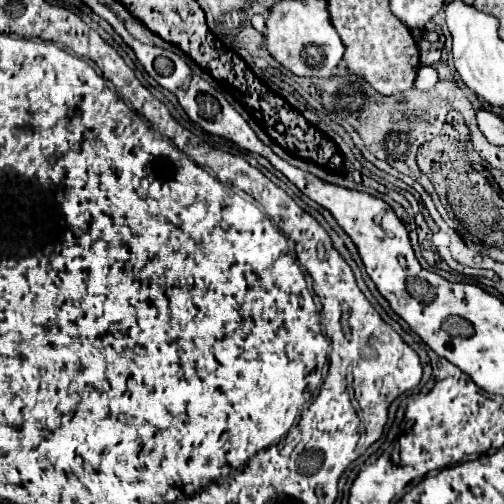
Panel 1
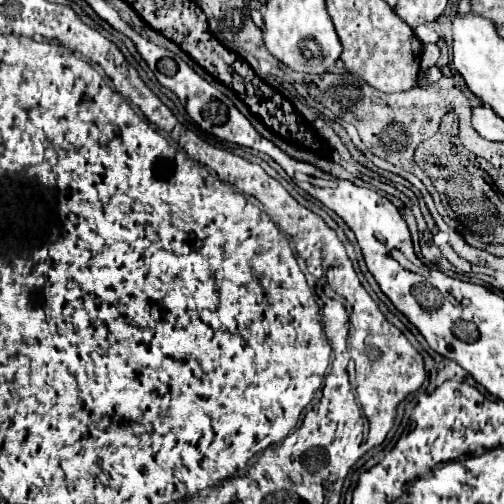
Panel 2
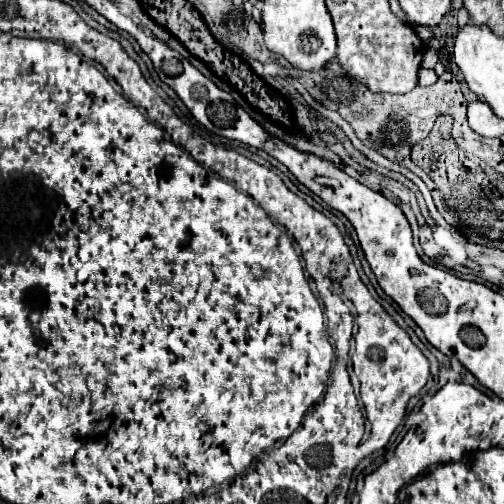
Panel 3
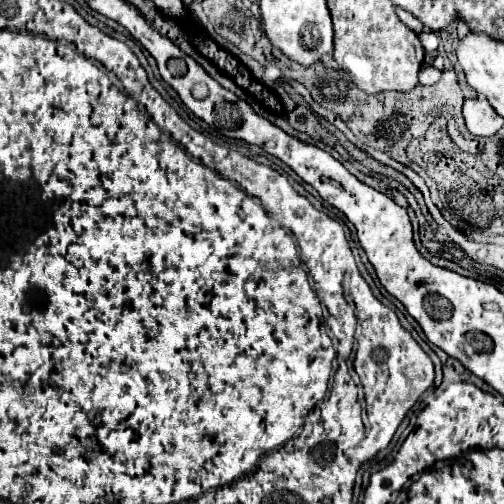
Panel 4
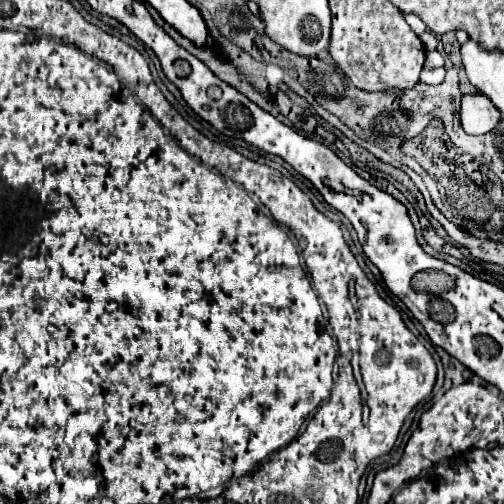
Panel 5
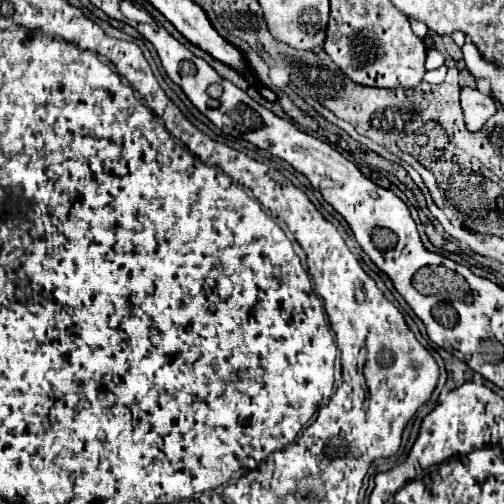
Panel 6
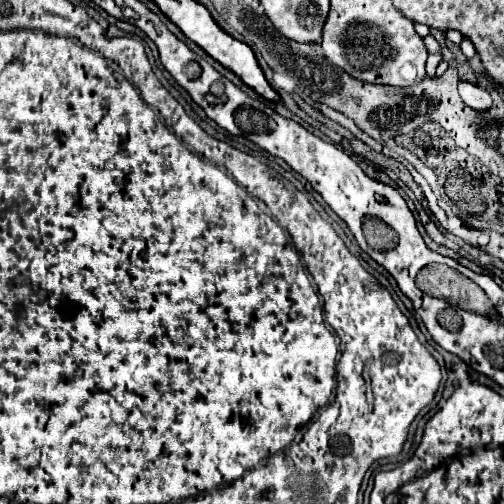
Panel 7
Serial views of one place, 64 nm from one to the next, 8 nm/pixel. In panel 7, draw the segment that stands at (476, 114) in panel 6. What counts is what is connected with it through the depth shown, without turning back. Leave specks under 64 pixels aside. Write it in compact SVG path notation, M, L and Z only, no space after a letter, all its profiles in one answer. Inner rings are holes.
M458 82L458 92L464 100L464 104L468 104L474 110L488 110L488 106L492 104L492 98L488 94L488 90L480 88L478 84L470 84L470 82Z

